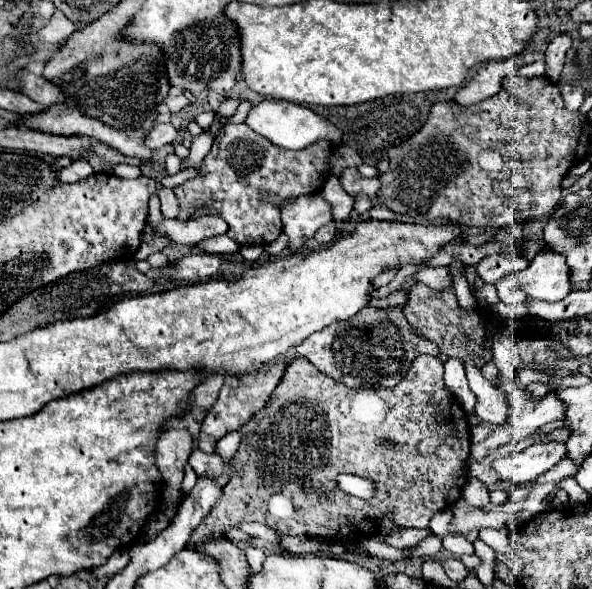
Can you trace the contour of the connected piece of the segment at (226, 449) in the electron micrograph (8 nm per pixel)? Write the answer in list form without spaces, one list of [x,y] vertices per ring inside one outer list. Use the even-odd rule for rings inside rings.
[[[240,432],[226,434],[226,436],[224,436],[224,438],[218,442],[218,446],[214,448],[214,452],[216,452],[218,456],[222,456],[222,458],[230,458],[230,456],[234,456],[234,454],[236,454],[240,440],[242,440]]]

